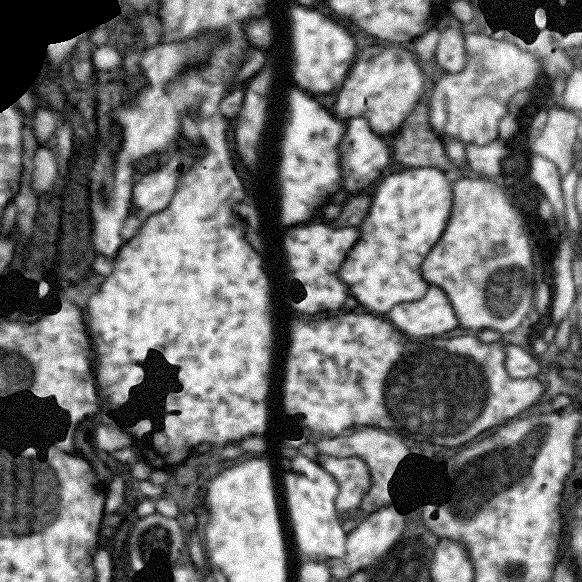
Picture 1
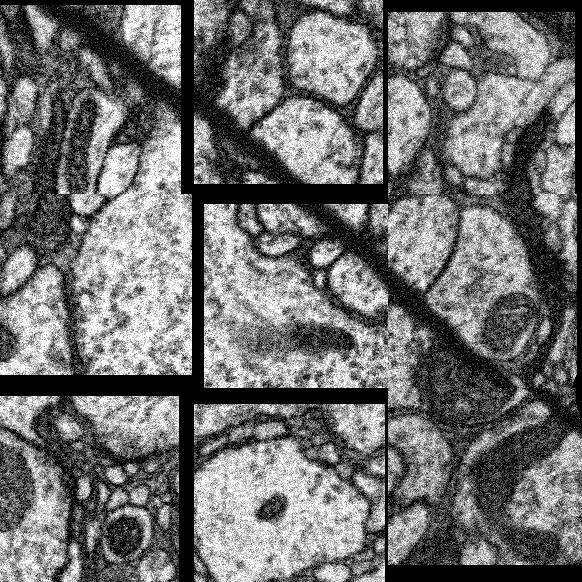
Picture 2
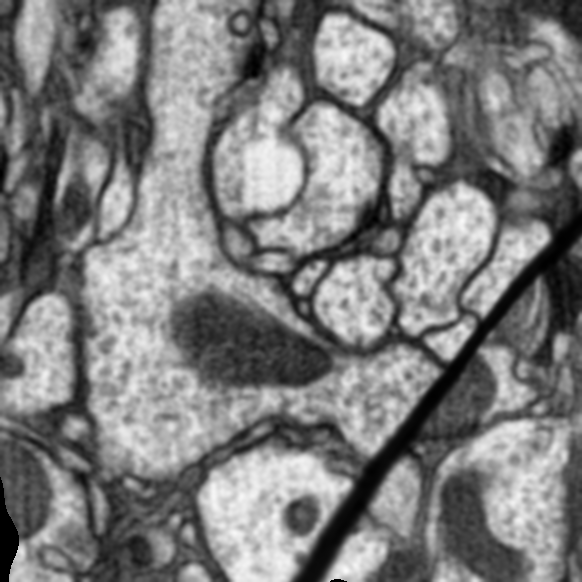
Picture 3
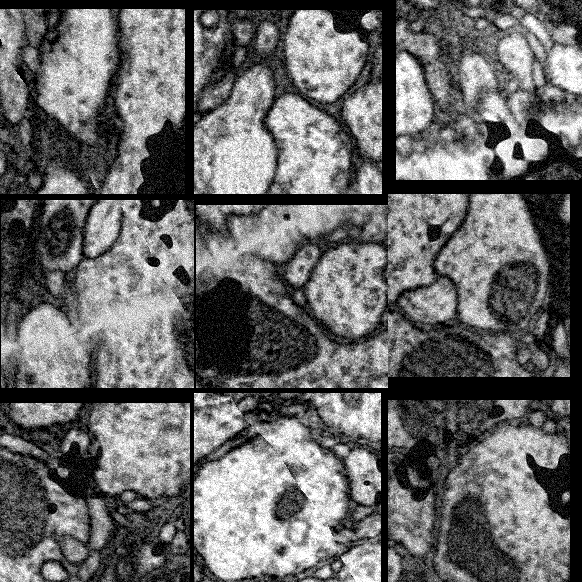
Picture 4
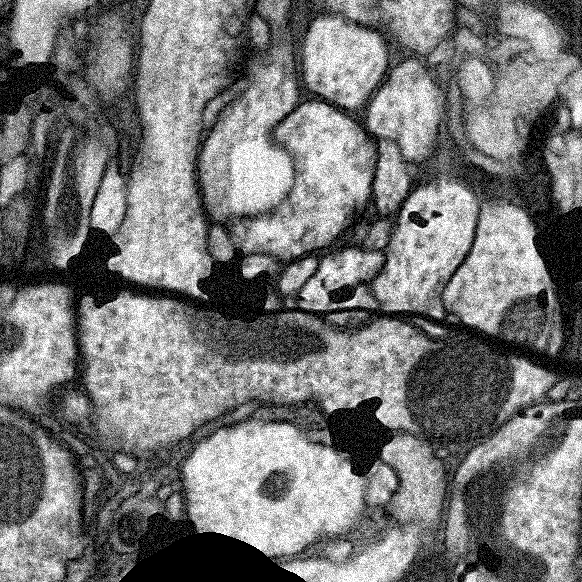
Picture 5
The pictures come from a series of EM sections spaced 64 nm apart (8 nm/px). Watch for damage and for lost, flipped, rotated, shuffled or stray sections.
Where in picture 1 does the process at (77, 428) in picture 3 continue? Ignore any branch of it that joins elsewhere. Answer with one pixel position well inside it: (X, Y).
(110, 439)

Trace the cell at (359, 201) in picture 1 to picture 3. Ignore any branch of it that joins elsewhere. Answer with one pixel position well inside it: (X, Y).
(389, 242)

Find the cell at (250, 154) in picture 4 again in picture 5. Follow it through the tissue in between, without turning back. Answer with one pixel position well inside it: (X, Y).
(243, 173)

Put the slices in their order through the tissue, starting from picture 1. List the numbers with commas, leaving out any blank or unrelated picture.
1, 2, 5, 3, 4

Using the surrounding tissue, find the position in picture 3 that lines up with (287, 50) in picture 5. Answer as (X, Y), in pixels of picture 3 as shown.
(296, 48)

